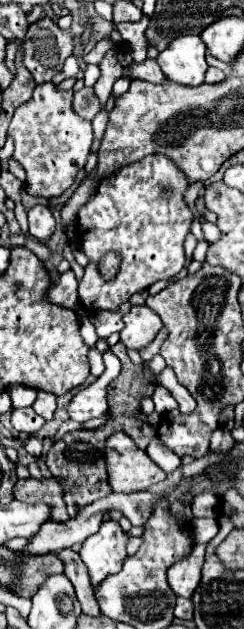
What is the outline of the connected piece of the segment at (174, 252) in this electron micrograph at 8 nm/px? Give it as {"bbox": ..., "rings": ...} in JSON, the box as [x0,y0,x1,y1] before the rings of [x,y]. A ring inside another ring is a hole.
{"bbox":[78,155,192,311],"rings":[[[148,155],[128,167],[116,171],[116,175],[108,175],[96,191],[96,195],[78,211],[78,239],[84,241],[84,253],[90,263],[84,267],[84,277],[78,281],[78,299],[90,311],[118,311],[124,301],[128,301],[134,293],[148,289],[152,283],[160,279],[170,279],[178,275],[184,267],[184,239],[190,233],[192,213],[184,203],[182,195],[188,189],[188,181],[184,173],[164,155]],[[116,251],[122,255],[120,273],[114,281],[104,281],[96,263],[108,253]]]}

